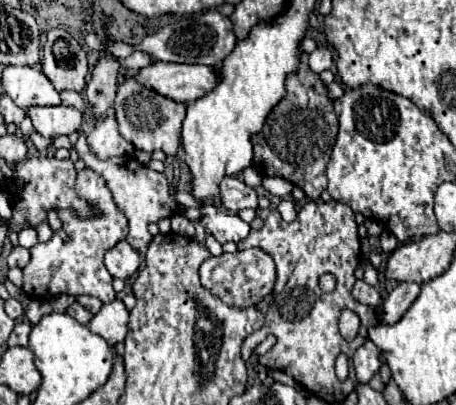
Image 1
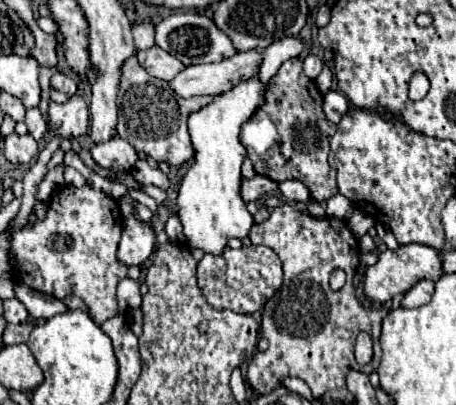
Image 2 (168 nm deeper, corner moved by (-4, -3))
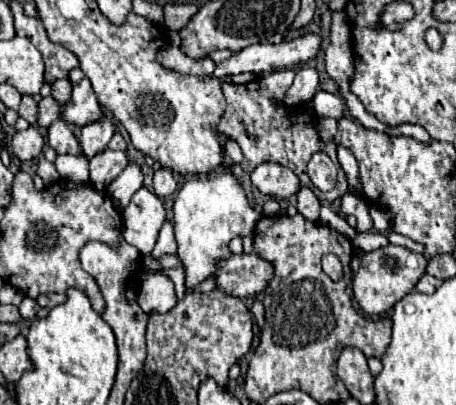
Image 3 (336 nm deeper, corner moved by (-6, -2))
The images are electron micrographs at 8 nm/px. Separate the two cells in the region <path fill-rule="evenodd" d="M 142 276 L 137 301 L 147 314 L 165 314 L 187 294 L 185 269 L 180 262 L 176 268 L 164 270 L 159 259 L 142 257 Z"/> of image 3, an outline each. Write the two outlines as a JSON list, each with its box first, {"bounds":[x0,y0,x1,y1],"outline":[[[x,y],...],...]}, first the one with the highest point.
[{"bounds":[137,257,178,314],"outline":[[[142,257],[142,276],[137,301],[147,314],[165,314],[178,302],[174,284],[160,265],[159,259]]]},{"bounds":[165,262,187,299],"outline":[[[179,262],[176,268],[166,269],[165,272],[174,284],[177,299],[184,299],[187,294],[187,288],[185,286],[185,269],[182,264]]]}]

